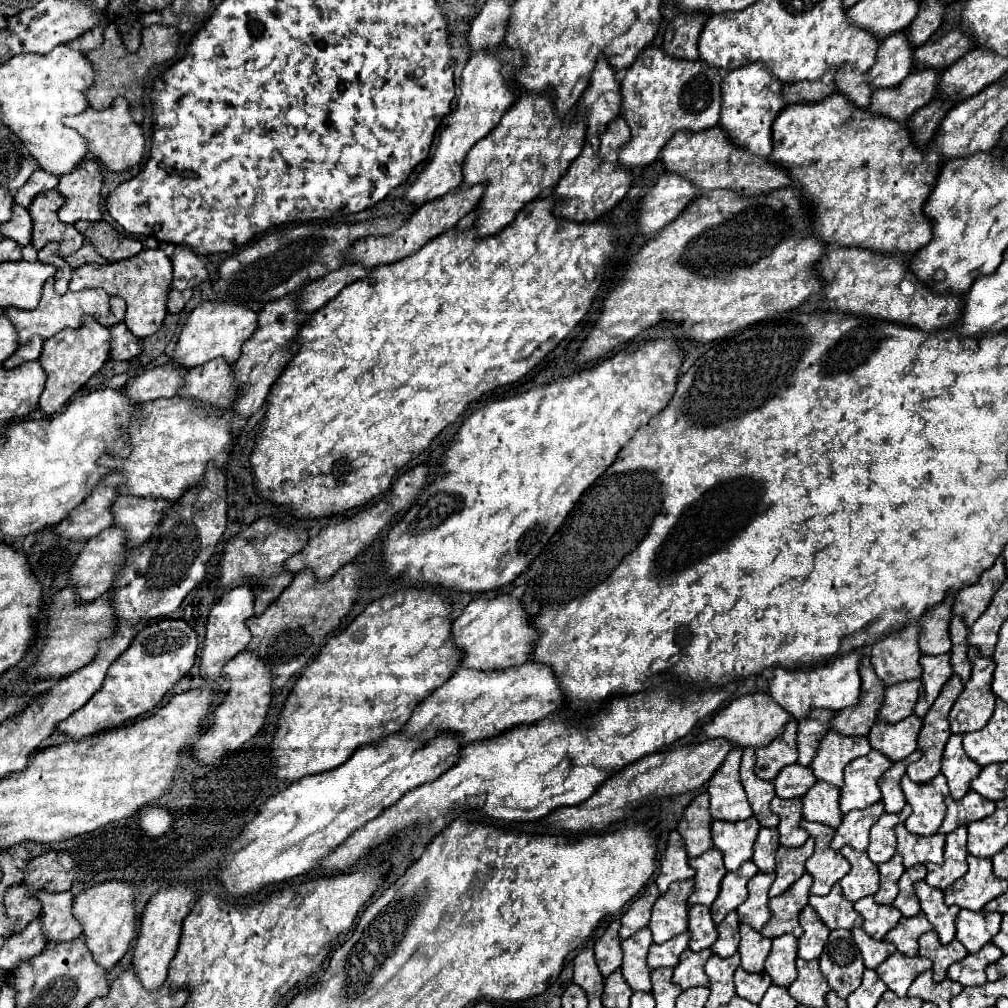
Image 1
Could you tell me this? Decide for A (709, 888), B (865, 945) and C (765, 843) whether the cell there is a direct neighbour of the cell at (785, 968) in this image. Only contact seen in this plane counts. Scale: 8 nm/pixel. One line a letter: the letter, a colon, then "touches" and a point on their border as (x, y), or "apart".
A: apart
B: apart
C: apart

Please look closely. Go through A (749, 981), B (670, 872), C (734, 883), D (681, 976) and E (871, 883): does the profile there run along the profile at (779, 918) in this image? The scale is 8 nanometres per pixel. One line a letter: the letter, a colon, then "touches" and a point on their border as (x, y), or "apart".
A: apart
B: apart
C: apart
D: apart
E: apart

